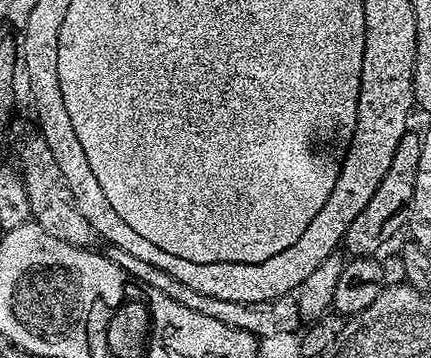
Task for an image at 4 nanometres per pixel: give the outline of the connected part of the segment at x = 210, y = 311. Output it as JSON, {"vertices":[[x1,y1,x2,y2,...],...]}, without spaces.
{"vertices":[[107,243,101,253,106,259,113,261,113,265,117,265,122,271,129,273,129,277,137,277,137,281,145,281,145,285,153,285,153,289,161,289,161,293,165,293,165,297,173,297,173,301,177,301,177,305,185,305,185,309,193,309,193,313,205,313,205,317,225,321,225,325,233,325,233,329,245,329,260,340,275,339,278,335,291,335,295,330,297,330,296,332,300,330,299,305,291,295,282,295,269,301,253,301,252,303,221,301,217,297,205,297,205,293,197,293,197,289,189,289,189,285,177,281,177,277,169,277,169,273,165,273,165,269,157,269,155,262,150,263,142,257,133,257,133,253,125,253,125,249,121,249,117,245]]}

